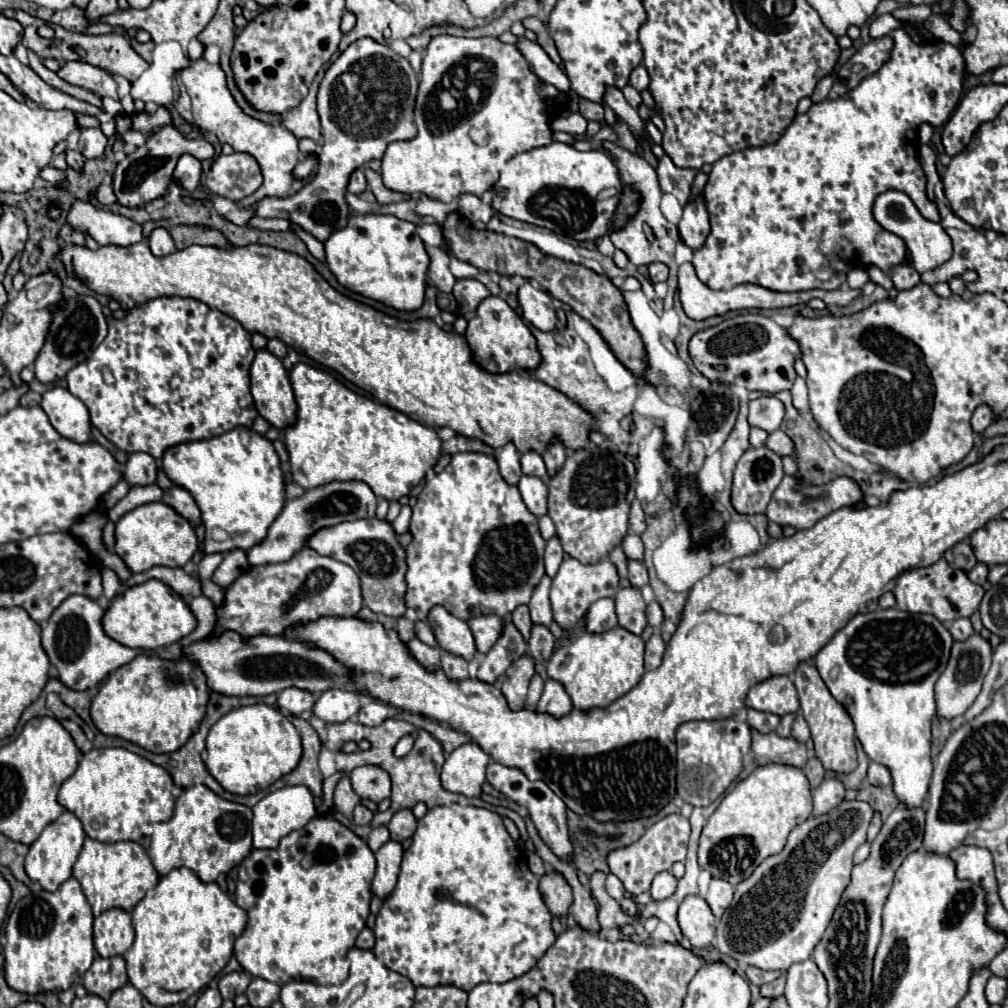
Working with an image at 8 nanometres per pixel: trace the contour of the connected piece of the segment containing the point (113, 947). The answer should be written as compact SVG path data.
M108 909L94 919L94 947L100 957L120 957L132 947L134 931L130 913L120 909Z

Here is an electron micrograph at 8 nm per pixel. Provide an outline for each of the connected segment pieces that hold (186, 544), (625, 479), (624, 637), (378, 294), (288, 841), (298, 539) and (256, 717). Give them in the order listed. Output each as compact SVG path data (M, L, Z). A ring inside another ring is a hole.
M162 501L140 505L122 515L120 521L116 523L114 553L128 565L132 573L148 571L156 565L184 567L192 559L196 549L198 549L198 539L194 527Z
M602 447L566 451L566 463L554 479L546 481L550 489L548 515L556 525L562 549L580 563L598 563L628 533L628 511L634 501L636 487L634 463L618 453Z
M616 627L612 631L592 635L584 633L574 645L558 647L546 665L548 677L560 681L578 711L608 707L620 695L626 695L644 675L644 641L630 631Z
M394 215L350 217L348 227L336 231L324 247L330 271L346 289L396 311L416 311L422 307L430 257L414 223L396 219Z
M314 817L308 821L308 825L300 831L292 831L288 833L280 845L276 849L254 849L248 859L244 859L244 863L240 863L238 867L238 881L236 881L236 893L234 893L234 901L238 907L242 907L248 913L248 925L244 929L244 933L236 939L234 943L234 955L238 959L238 963L244 967L246 973L250 973L252 977L260 977L266 981L272 981L276 985L286 985L292 979L306 979L306 981L314 981L318 985L340 985L342 981L348 979L348 961L346 961L346 953L348 949L354 945L358 933L366 927L366 919L368 919L368 907L370 907L370 899L372 899L372 891L370 891L370 881L374 879L374 871L376 871L376 861L374 861L374 853L368 849L366 841L362 841L356 833L352 833L348 827L344 827L342 823L338 823L334 817ZM302 857L312 857L312 861L316 861L312 867L304 869L300 865Z
M332 481L324 487L316 487L306 491L302 497L296 497L286 503L282 513L270 525L266 539L256 543L246 551L250 565L264 565L264 563L280 563L288 561L300 547L308 535L318 531L320 527L330 527L342 521L356 521L356 519L370 519L376 513L376 495L372 489L362 481Z
M264 703L238 707L220 717L206 739L206 767L210 775L234 795L256 795L296 769L302 759L302 739L294 725Z

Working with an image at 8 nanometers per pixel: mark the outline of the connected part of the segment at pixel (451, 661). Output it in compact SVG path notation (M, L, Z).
M444 653L442 655L442 671L450 681L464 681L468 679L468 663L456 655Z

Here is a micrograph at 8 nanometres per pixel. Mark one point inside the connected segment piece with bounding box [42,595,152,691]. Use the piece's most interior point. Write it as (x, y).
(73, 639)

